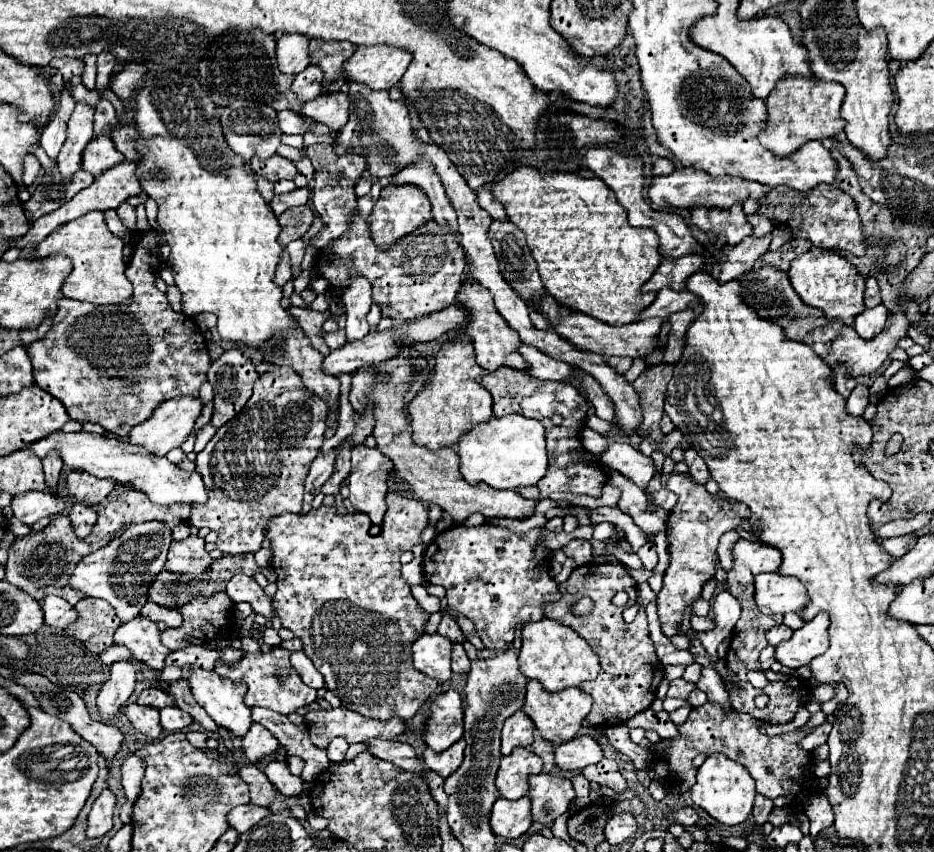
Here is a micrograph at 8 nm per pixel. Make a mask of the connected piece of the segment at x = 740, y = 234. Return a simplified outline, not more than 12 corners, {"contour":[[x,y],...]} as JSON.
{"contour":[[742,204],[692,206],[692,224],[736,246],[752,234]]}

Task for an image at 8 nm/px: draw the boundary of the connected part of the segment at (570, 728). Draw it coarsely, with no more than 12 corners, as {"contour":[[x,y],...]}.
{"contour":[[528,680],[522,710],[546,740],[578,734],[592,706],[572,686],[548,692]]}

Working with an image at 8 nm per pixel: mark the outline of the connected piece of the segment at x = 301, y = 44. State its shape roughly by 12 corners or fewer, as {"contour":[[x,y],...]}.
{"contour":[[284,34],[276,46],[278,68],[298,74],[310,64],[308,38]]}

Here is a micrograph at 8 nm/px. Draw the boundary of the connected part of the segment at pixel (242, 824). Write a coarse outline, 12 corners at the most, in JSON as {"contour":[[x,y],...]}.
{"contour":[[254,804],[228,812],[228,824],[246,832],[270,812]]}

